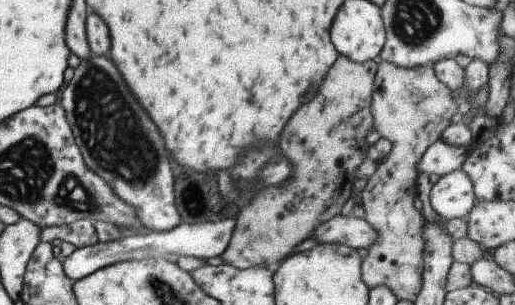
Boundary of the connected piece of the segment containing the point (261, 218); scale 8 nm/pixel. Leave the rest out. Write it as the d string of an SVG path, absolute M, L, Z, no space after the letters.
M338 55L323 76L314 96L302 104L286 122L282 136L277 140L277 148L290 164L290 178L278 186L265 186L258 190L250 200L239 204L236 224L226 250L221 254L222 262L234 268L267 267L292 254L295 246L309 238L322 222L340 215L342 206L352 196L352 183L356 170L366 158L369 144L365 140L367 133L374 130L372 112L370 112L371 94L377 64L373 61L352 62Z

